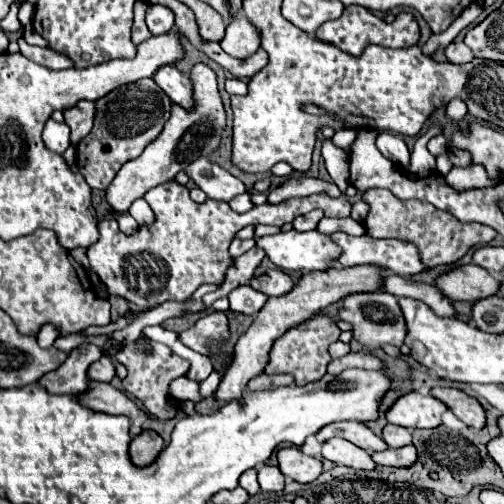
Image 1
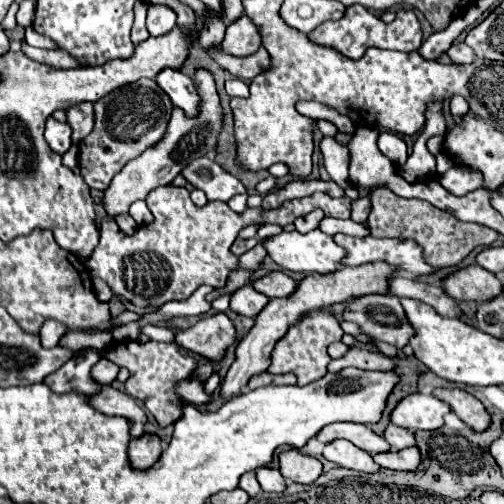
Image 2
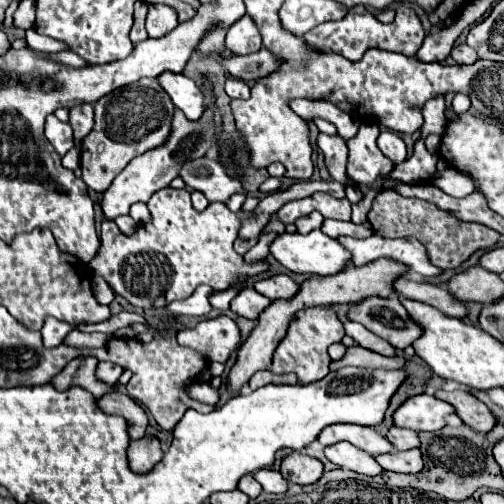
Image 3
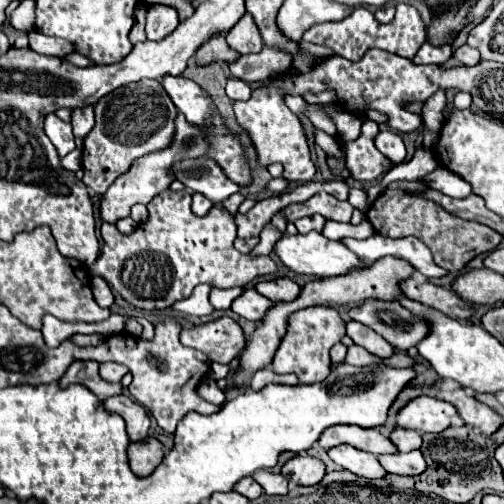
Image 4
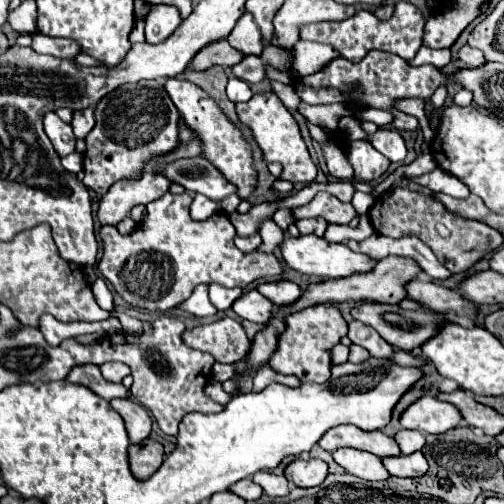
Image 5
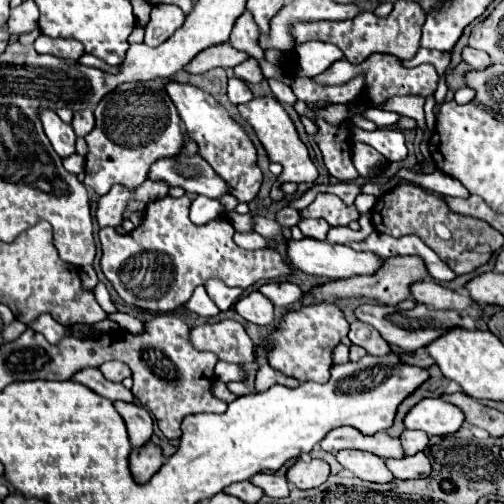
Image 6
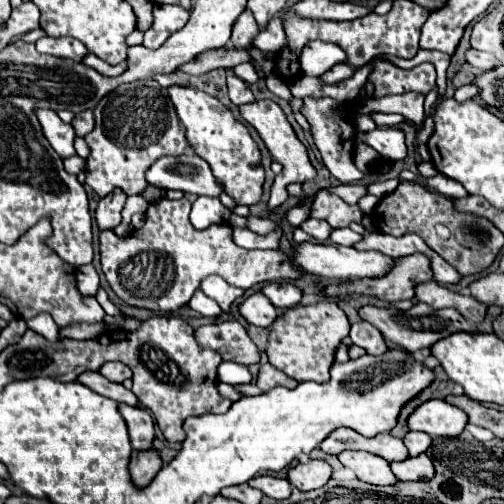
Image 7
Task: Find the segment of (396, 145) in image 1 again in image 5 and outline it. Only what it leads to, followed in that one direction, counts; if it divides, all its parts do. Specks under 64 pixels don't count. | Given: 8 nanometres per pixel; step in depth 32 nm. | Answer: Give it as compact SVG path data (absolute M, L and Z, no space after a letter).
M392 128L376 130L376 150L382 152L390 162L402 162L406 158L406 146L400 132Z

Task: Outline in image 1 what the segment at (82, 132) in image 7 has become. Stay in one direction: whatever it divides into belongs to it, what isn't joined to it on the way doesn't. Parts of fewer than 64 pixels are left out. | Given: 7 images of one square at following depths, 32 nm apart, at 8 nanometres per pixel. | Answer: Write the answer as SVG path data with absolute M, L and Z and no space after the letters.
M78 102L76 106L64 110L64 118L66 118L66 124L70 126L72 130L72 144L76 146L84 136L88 136L88 132L92 130L92 124L94 124L94 102Z

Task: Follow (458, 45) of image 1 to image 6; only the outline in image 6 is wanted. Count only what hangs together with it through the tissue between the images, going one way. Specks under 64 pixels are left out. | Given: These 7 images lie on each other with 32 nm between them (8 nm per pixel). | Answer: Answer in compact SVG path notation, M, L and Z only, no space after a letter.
M464 48L462 58L464 58L464 62L468 62L474 70L484 70L484 68L488 68L488 66L492 64L492 60L490 60L490 56L488 56L486 52L480 52L480 50L474 50L474 48Z

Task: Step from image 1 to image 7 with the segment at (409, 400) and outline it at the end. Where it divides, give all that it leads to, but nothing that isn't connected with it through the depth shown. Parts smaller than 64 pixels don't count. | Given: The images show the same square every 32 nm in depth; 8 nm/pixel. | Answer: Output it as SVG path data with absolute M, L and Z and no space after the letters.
M428 400L414 410L408 418L408 428L426 432L432 438L456 438L464 432L468 424L466 412L444 402L444 400Z

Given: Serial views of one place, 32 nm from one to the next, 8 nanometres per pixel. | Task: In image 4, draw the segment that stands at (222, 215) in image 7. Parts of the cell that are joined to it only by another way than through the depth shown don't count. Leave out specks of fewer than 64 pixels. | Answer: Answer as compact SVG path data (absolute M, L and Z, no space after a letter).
M202 194L192 196L192 212L196 216L206 216L212 210L212 206L214 206L214 202L210 202L206 196L202 196Z

